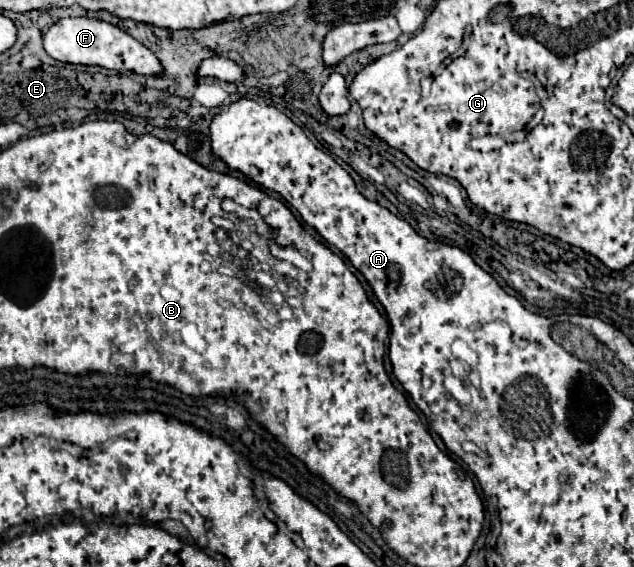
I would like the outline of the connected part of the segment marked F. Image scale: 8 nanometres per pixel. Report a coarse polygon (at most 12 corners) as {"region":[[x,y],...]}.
{"region":[[60,18],[44,36],[58,62],[160,74],[158,58],[98,18]]}

